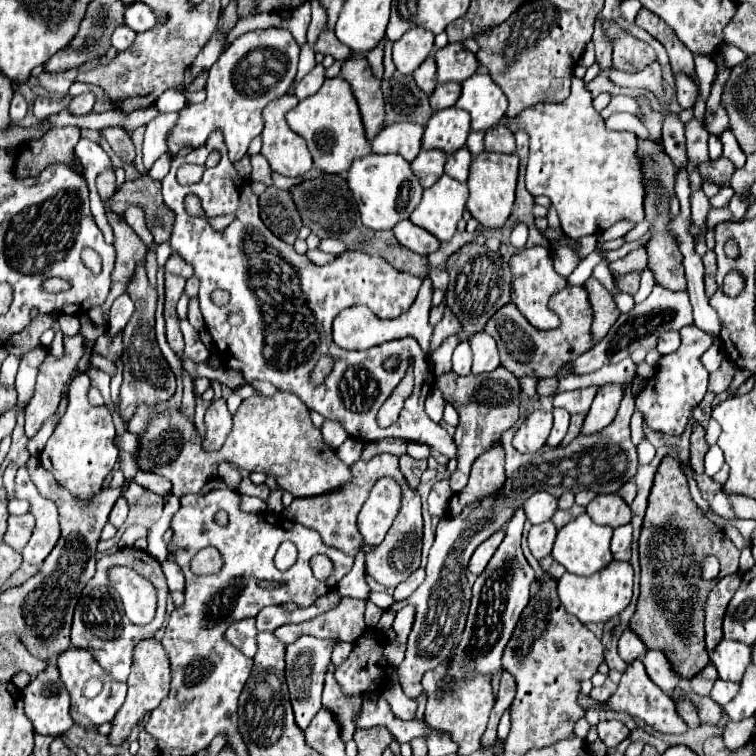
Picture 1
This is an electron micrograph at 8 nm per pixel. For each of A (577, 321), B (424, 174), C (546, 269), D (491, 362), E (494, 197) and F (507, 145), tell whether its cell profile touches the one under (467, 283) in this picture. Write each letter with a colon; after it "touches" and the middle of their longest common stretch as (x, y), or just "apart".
A: touches (495, 313)
B: apart
C: touches (511, 280)
D: touches (475, 334)
E: apart
F: apart

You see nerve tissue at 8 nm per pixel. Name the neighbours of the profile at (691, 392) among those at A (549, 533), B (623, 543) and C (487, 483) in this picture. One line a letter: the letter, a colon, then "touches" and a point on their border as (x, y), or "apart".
A: apart
B: apart
C: apart

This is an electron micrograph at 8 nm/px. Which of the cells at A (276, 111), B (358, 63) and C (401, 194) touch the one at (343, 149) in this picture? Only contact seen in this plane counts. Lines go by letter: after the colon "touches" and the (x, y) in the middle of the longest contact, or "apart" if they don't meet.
A: touches (299, 135)
B: touches (357, 105)
C: touches (354, 159)

